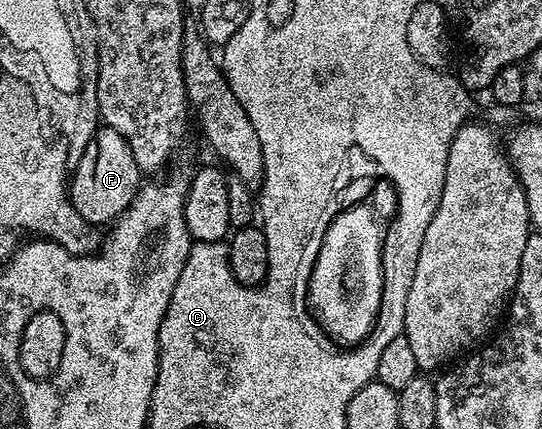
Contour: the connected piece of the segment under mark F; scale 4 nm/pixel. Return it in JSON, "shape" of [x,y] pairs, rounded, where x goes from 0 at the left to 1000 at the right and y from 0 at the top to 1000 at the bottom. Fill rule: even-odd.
{"shape":[[[185,296],[138,371],[140,396],[129,403],[129,473],[166,522],[205,527],[236,490],[262,429],[262,406],[255,380],[247,380],[240,333],[232,333],[218,305]]]}

